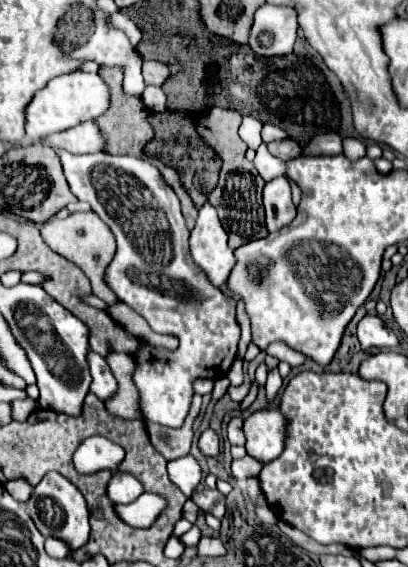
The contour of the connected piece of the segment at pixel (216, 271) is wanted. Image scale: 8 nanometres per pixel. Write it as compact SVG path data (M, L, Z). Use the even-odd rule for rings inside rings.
M208 202L200 208L196 226L190 232L190 256L216 288L228 280L230 270L236 264L234 254L228 248L228 236L216 210Z

